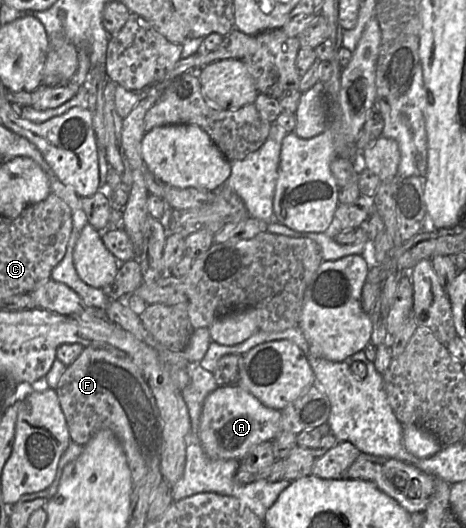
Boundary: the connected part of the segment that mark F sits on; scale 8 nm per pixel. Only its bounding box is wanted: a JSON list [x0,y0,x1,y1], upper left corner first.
[56,347,163,487]

